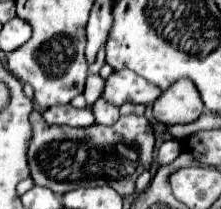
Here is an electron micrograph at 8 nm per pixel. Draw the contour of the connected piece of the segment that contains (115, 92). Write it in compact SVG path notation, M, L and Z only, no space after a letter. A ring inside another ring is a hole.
M119 70L113 72L107 82L103 96L107 102L113 102L115 106L121 106L125 102L131 104L153 104L161 96L161 88L153 86L145 78L137 76L131 70Z

